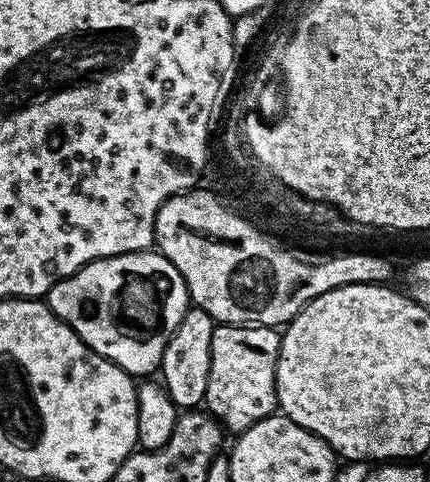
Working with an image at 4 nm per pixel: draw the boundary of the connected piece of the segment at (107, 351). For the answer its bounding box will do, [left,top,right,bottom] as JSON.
[48,249,190,376]

